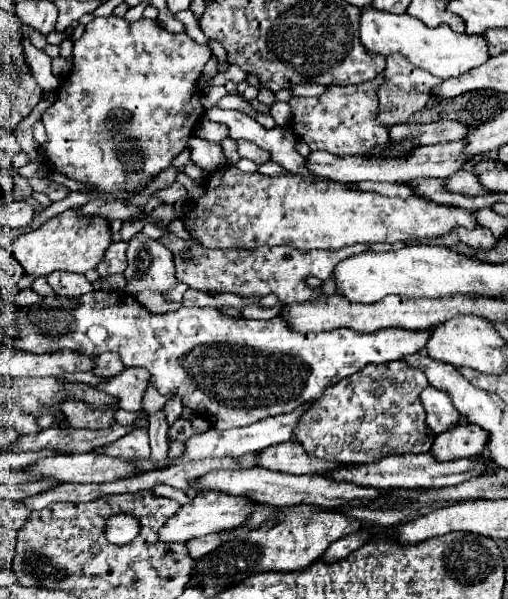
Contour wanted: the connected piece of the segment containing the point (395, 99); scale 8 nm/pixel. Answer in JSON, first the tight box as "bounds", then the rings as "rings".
{"bounds":[378,53,442,125],"rings":[[[394,53],[394,55],[386,57],[386,71],[384,73],[386,73],[386,81],[378,89],[378,97],[380,97],[378,121],[382,125],[406,123],[416,111],[420,111],[428,103],[428,99],[432,95],[432,89],[442,83],[432,73],[428,73],[424,69],[418,69],[416,65],[410,65],[410,61],[406,61],[406,57],[402,57],[400,53]]]}

